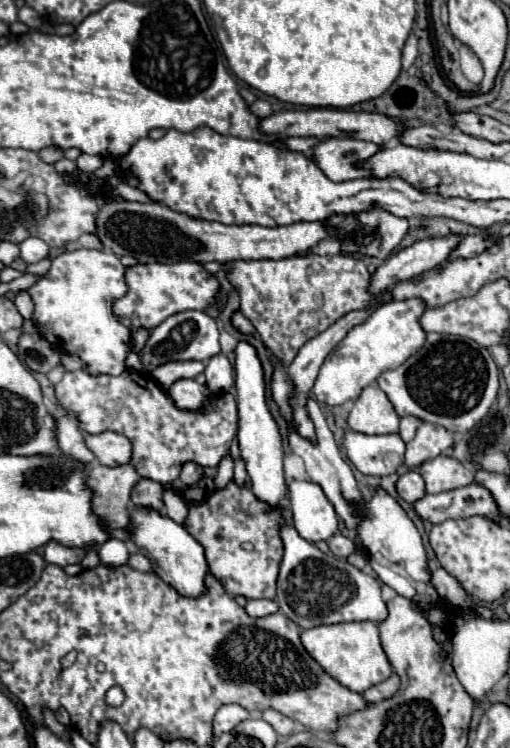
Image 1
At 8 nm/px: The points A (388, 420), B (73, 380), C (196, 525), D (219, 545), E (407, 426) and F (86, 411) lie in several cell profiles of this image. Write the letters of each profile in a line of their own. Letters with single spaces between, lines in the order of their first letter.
A
B F
C D
E

